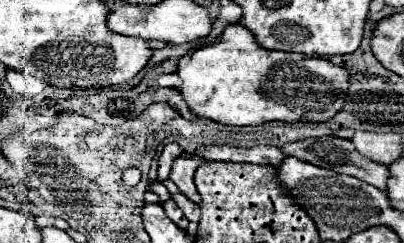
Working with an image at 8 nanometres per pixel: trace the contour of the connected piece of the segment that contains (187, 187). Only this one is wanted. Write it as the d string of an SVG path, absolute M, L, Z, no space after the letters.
M182 155L172 165L170 179L176 183L180 193L184 193L194 203L200 203L200 195L194 185L194 173L196 173L196 167L204 163L208 163L208 159L198 159L198 155Z

